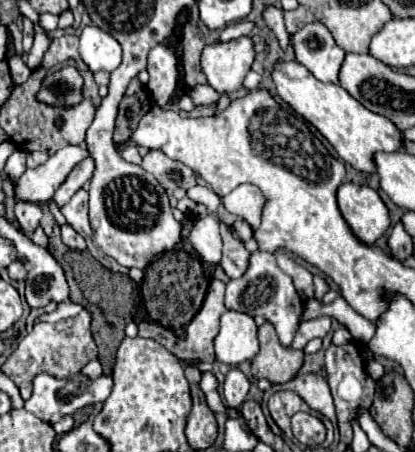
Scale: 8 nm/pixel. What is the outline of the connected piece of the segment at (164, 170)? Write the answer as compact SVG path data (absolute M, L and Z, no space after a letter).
M150 150L142 160L142 168L146 172L150 172L168 192L172 192L178 186L182 186L186 190L196 186L194 170L184 166L182 162L176 162L176 160L168 158L160 150Z

